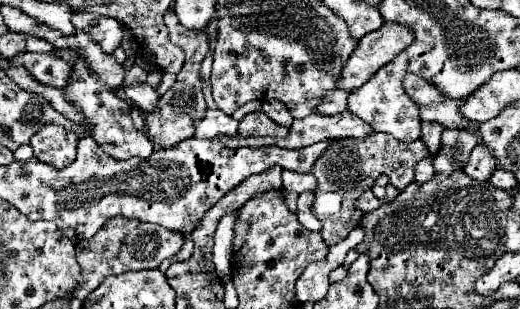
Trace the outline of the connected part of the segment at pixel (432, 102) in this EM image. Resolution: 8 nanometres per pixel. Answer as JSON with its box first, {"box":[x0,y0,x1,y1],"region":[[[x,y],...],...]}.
{"box":[402,76,468,128],"region":[[[406,76],[402,82],[406,88],[406,94],[418,104],[420,108],[420,118],[430,120],[430,122],[440,122],[444,128],[466,128],[468,122],[466,118],[460,116],[458,108],[462,106],[462,100],[450,100],[438,92],[428,80],[422,76]]]}

